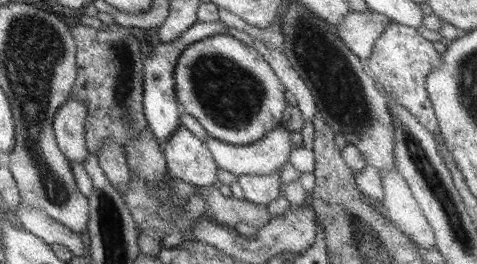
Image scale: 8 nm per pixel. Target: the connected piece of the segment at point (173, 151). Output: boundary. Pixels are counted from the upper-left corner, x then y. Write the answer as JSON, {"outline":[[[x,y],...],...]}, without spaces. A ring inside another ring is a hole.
{"outline":[[[182,123],[159,147],[165,158],[165,168],[172,178],[199,187],[210,186],[216,181],[218,169],[210,151]]]}

